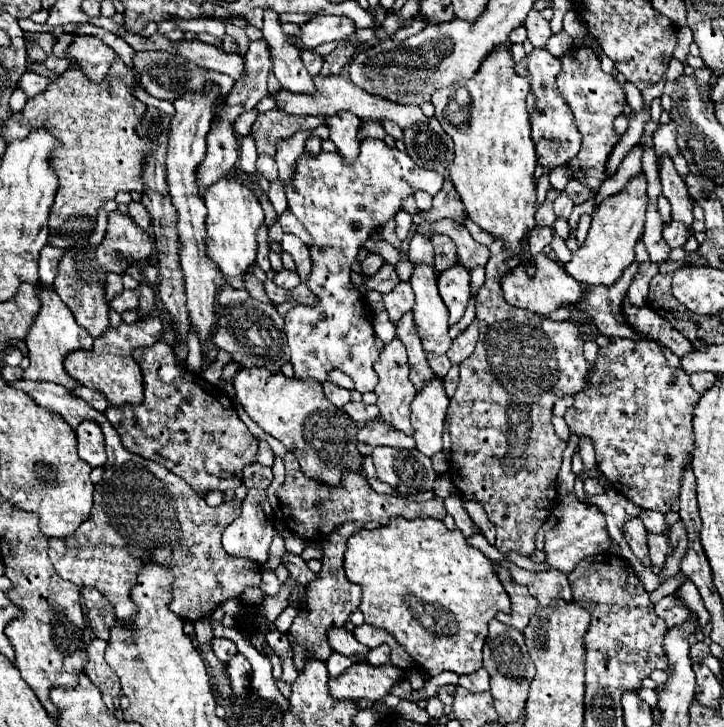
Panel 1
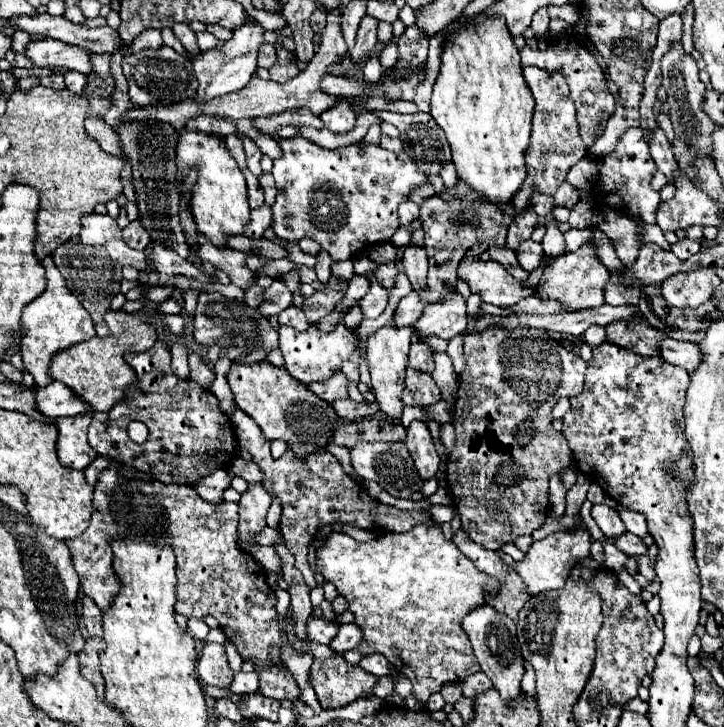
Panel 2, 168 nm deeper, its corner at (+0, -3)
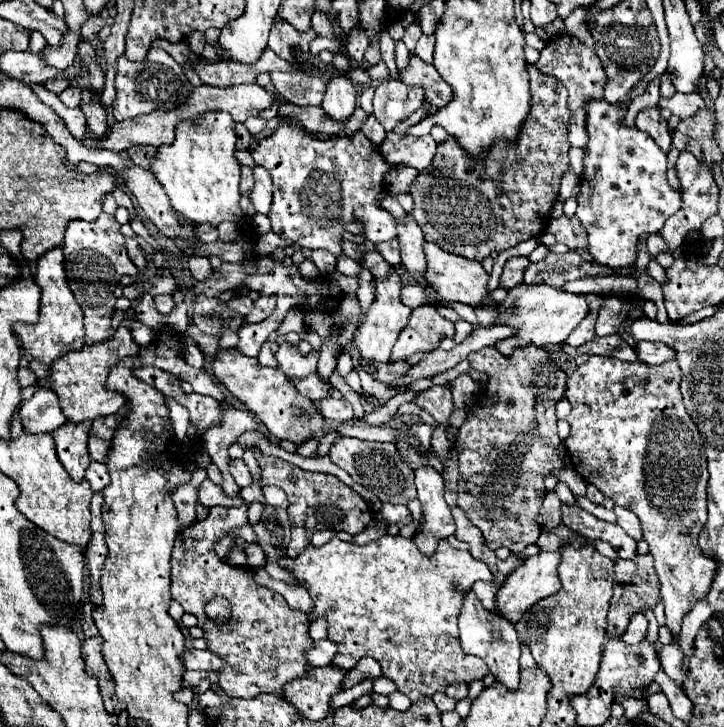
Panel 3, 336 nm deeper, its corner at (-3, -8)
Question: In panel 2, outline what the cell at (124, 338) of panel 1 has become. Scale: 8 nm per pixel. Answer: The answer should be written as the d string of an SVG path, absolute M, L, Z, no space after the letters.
M109 310L105 316L107 316L107 326L109 326L109 336L105 338L95 336L87 342L71 346L69 350L61 350L51 358L51 364L49 364L51 380L57 380L69 386L77 396L83 398L83 402L91 410L99 410L99 412L107 412L119 400L123 400L127 384L135 382L135 372L133 368L129 368L129 364L125 364L123 354L145 352L157 342L157 334L153 326L145 324L139 316L123 312L123 310L119 312Z

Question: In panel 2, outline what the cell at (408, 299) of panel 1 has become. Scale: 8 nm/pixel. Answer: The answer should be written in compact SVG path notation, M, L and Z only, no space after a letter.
M391 262L391 264L381 264L381 266L377 266L377 270L375 270L375 276L377 276L377 280L379 280L379 284L387 290L387 292L391 292L393 290L393 284L395 284L395 276L397 276L397 266Z

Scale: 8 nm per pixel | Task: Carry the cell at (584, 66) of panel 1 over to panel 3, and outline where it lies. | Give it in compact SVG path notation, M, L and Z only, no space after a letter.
M558 35L546 43L546 47L540 51L538 63L534 65L542 73L544 73L544 61L546 61L546 67L550 67L550 69L546 69L546 73L560 79L570 93L570 97L568 97L568 107L572 111L572 119L570 119L570 127L568 127L570 129L570 143L574 147L586 147L588 145L588 131L586 131L586 109L584 107L592 99L604 99L604 85L606 85L604 67L600 63L598 55L594 53L594 49L586 47L584 43L580 43L572 35Z

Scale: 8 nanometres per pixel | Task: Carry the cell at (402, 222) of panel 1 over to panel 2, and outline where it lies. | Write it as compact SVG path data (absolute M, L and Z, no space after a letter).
M403 202L401 206L399 206L399 220L401 220L401 224L403 226L407 226L407 224L411 224L413 220L417 220L417 216L419 216L419 206L415 204L415 202Z

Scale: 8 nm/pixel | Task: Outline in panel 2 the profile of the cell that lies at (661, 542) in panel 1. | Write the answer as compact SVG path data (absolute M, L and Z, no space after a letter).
M625 532L625 534L621 534L621 536L615 536L615 538L613 538L613 544L615 544L621 552L625 552L627 556L641 556L641 554L647 552L647 546L643 544L643 540L637 538L637 536L633 536L631 532Z

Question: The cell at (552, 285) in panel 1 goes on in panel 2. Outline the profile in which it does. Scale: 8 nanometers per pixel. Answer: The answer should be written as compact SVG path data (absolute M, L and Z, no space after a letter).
M465 256L459 262L457 276L465 280L473 294L479 294L483 302L495 306L511 306L527 296L537 294L533 288L525 288L515 280L499 262L479 260L477 256Z

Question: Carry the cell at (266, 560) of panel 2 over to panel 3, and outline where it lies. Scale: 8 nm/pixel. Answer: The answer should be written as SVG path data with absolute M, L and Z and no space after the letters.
M248 543L244 547L244 553L248 557L248 565L250 567L264 567L266 565L266 555L264 555L264 551L256 543Z

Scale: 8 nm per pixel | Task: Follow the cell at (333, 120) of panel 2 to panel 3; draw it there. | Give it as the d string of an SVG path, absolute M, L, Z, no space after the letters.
M344 77L332 79L328 83L328 89L326 89L326 95L322 101L322 109L330 119L334 119L338 123L346 123L356 109L354 85Z

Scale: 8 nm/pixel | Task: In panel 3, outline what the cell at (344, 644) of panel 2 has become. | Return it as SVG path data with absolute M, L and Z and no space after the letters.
M328 639L314 641L312 649L308 649L308 662L313 667L330 665L336 651L338 651L338 645L334 641L328 641Z

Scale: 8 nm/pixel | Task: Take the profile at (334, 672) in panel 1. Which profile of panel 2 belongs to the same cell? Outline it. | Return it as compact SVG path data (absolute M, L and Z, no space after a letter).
M439 524L413 526L413 530L403 534L385 534L369 542L357 542L347 534L331 532L325 544L315 554L315 568L325 582L335 584L337 592L347 600L349 612L355 616L355 624L363 630L361 646L345 652L345 660L359 664L367 654L381 652L403 676L413 684L413 696L419 702L427 702L433 692L439 692L445 682L461 682L469 674L481 670L473 650L469 646L467 634L461 630L461 618L485 604L485 586L497 590L497 580L489 578L485 572L477 570L475 564L463 556L451 540L445 540Z

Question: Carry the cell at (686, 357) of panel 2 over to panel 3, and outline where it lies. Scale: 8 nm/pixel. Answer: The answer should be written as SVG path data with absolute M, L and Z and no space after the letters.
M652 341L636 343L636 351L640 351L640 361L648 365L660 365L664 361L676 359L676 351L672 347L664 347L664 343L652 343Z

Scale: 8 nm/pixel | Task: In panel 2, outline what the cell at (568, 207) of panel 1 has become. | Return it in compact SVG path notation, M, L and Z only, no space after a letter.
M561 182L561 186L555 192L555 200L557 200L557 206L573 208L579 202L579 190L569 182Z

